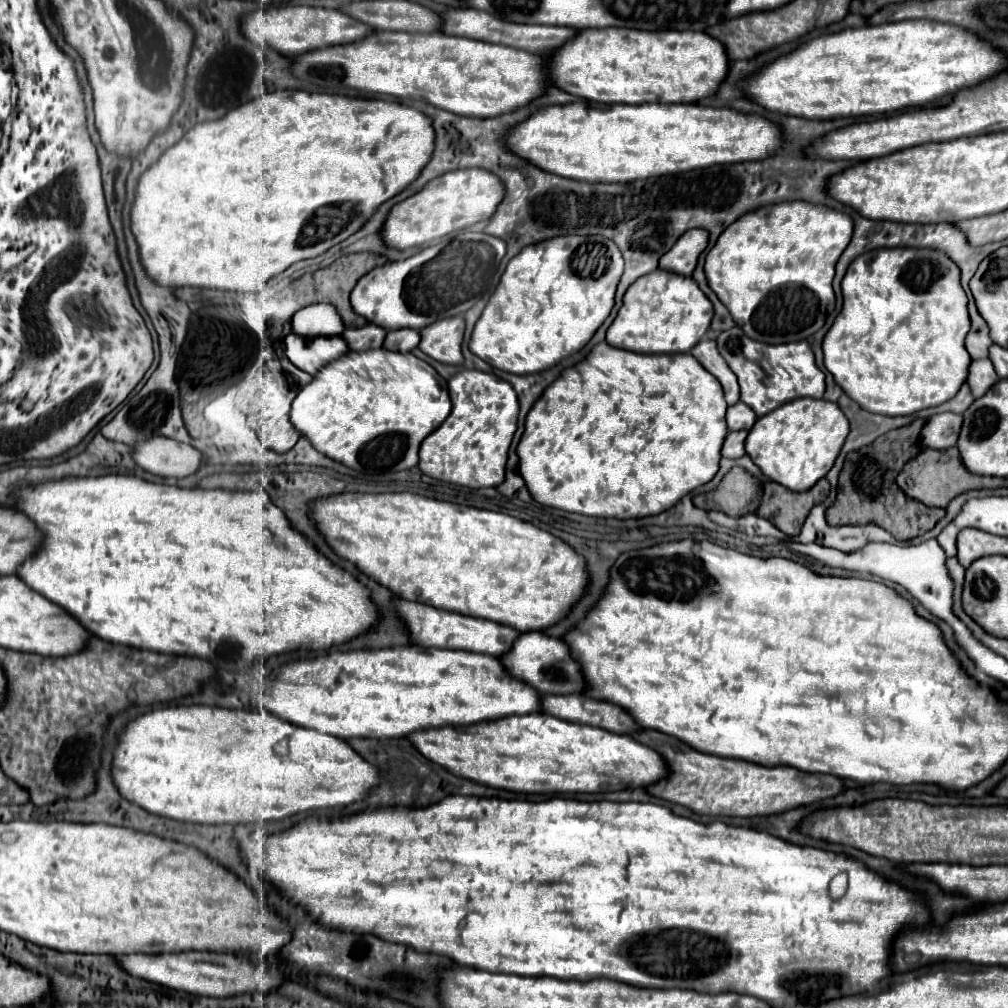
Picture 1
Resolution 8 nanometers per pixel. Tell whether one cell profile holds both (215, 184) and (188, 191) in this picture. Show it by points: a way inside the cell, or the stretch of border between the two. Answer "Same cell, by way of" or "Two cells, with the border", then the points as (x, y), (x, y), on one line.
Same cell, by way of (201, 190)

